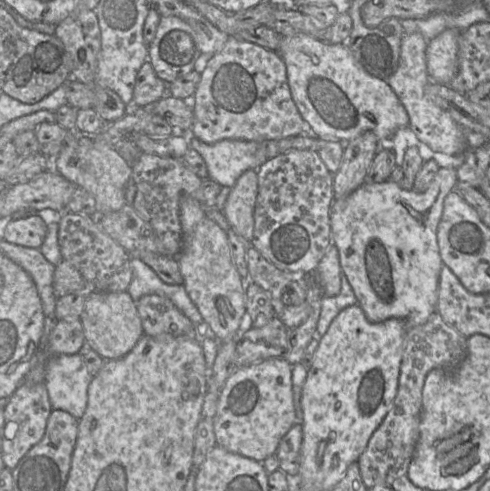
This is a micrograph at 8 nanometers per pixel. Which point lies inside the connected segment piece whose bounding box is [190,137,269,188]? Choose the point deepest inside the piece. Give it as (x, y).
(226, 160)

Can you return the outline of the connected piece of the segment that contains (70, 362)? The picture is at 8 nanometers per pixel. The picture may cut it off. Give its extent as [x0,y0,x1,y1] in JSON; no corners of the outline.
[45,341,93,419]

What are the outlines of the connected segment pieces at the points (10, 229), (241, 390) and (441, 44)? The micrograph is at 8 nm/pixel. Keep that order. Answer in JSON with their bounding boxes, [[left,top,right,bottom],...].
[[3,215,47,248],[214,358,295,462],[427,28,461,85]]

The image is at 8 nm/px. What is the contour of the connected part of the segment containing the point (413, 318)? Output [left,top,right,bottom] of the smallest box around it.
[330,167,457,331]

